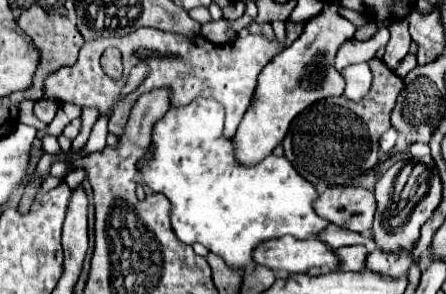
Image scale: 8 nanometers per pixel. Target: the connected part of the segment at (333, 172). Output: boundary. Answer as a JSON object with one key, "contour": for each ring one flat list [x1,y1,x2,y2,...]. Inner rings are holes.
{"contour":[[372,58,368,64,374,76,374,88,370,88,364,100,352,102,344,96,324,98,294,118,282,142,284,156,308,182,326,186,346,184,376,166,380,158,378,140,390,128,390,112,404,86,404,80,396,76,380,58]]}

